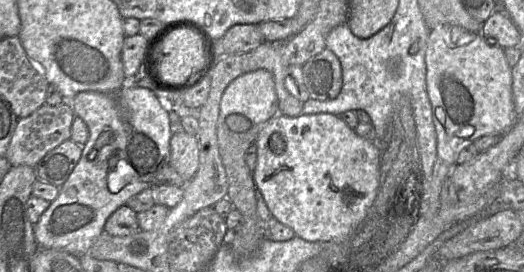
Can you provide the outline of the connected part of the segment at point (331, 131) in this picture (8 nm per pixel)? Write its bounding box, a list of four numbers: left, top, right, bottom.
[252,113,381,242]

